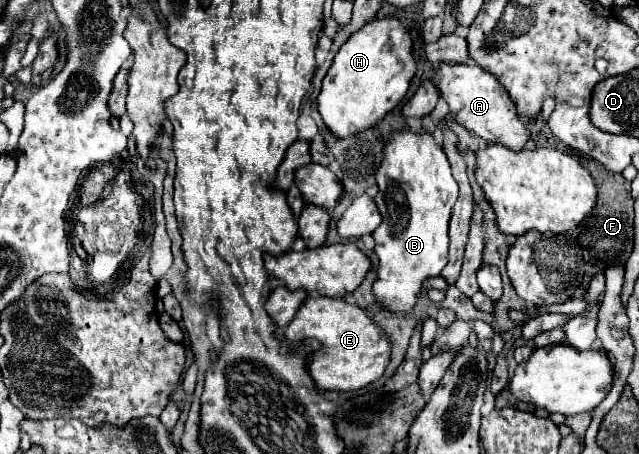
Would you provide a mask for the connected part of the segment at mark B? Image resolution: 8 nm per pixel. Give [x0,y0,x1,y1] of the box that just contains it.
[337,130,459,312]

